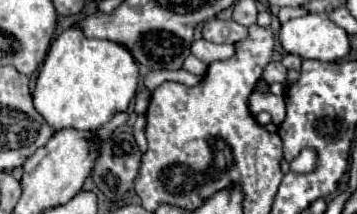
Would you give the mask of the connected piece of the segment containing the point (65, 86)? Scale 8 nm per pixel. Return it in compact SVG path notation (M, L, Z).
M68 28L50 44L32 98L34 108L54 132L62 128L90 132L110 122L114 114L128 110L136 86L138 66L126 48L110 40L86 38L80 28Z

